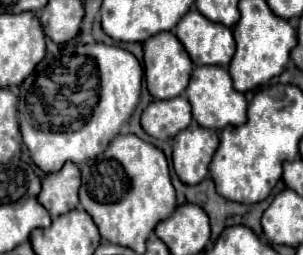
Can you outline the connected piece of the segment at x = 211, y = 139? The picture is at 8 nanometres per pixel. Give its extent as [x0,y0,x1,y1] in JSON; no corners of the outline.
[172,122,218,184]

